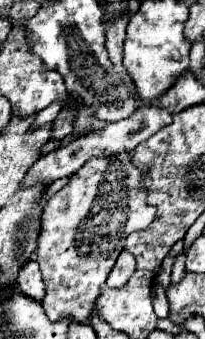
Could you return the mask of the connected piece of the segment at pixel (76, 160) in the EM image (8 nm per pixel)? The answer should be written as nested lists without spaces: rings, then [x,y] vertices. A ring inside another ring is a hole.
[[[151,104],[151,106],[139,106],[135,110],[135,114],[131,118],[125,118],[121,122],[113,122],[107,124],[103,130],[93,132],[89,136],[81,136],[77,140],[67,142],[65,146],[59,146],[57,150],[45,154],[39,158],[39,162],[35,162],[29,170],[29,174],[25,176],[25,186],[31,186],[35,182],[53,182],[65,176],[75,174],[89,158],[101,156],[101,154],[119,154],[119,152],[133,152],[141,142],[145,142],[147,138],[151,138],[157,130],[161,130],[163,126],[167,126],[171,122],[171,112],[163,106]]]

